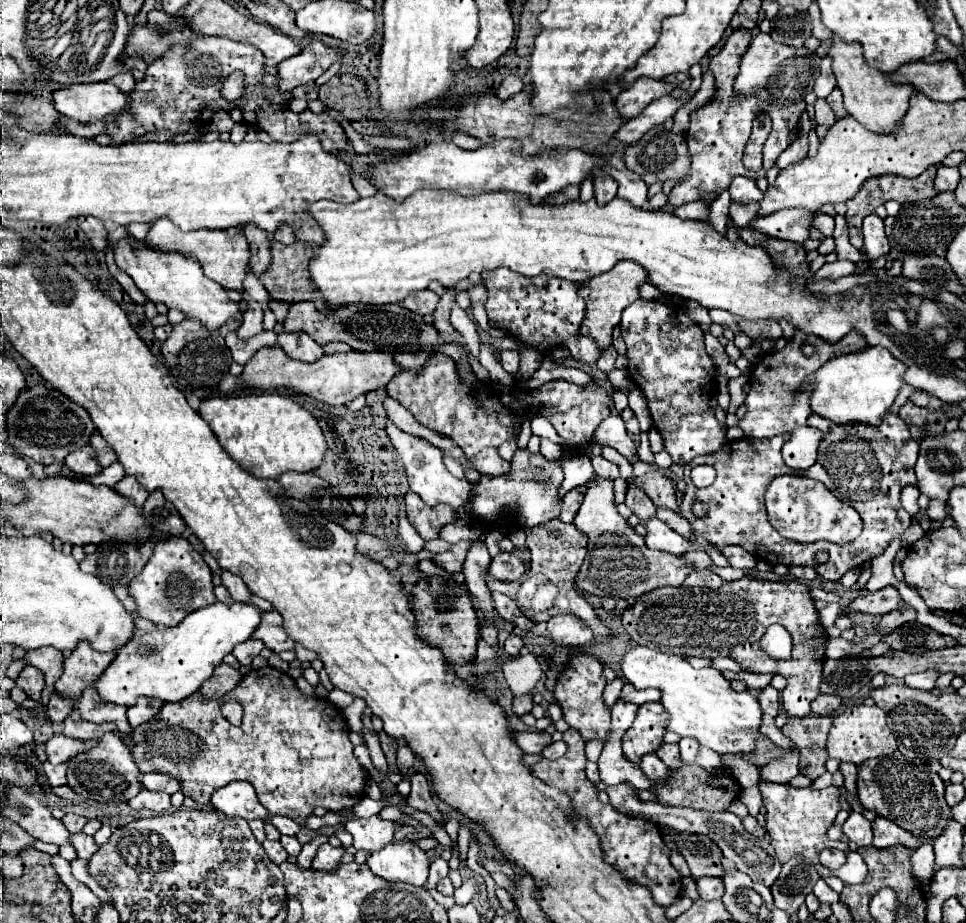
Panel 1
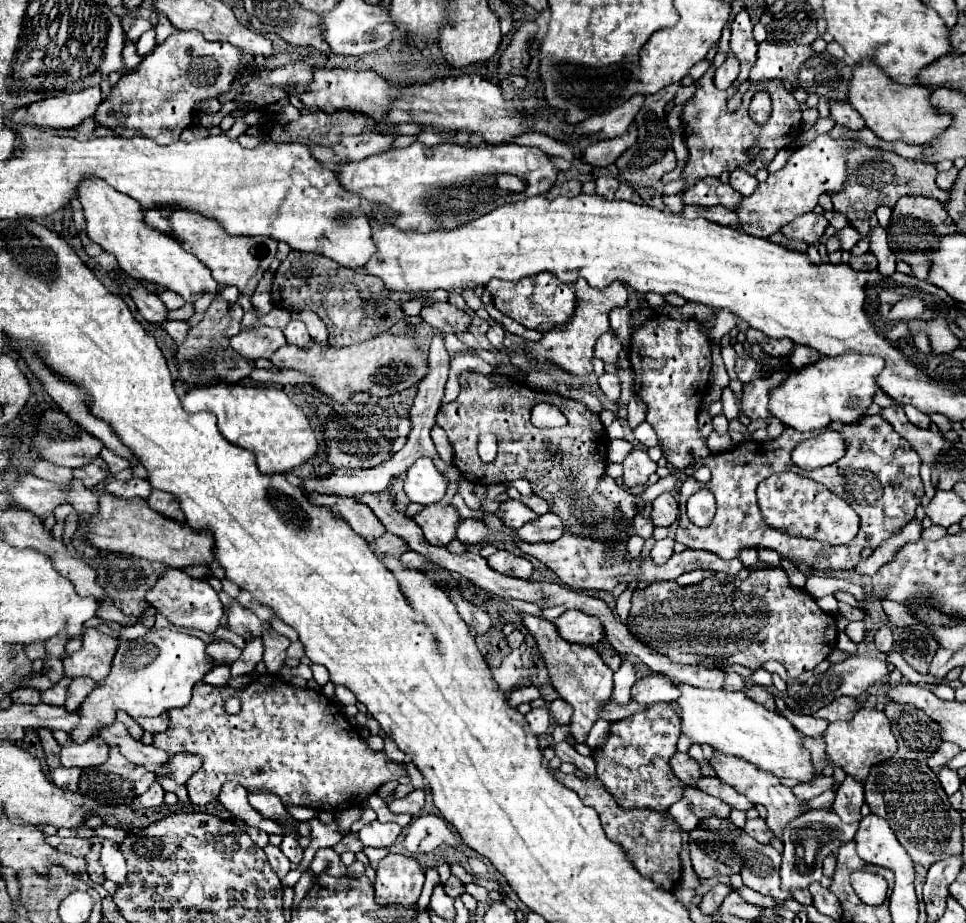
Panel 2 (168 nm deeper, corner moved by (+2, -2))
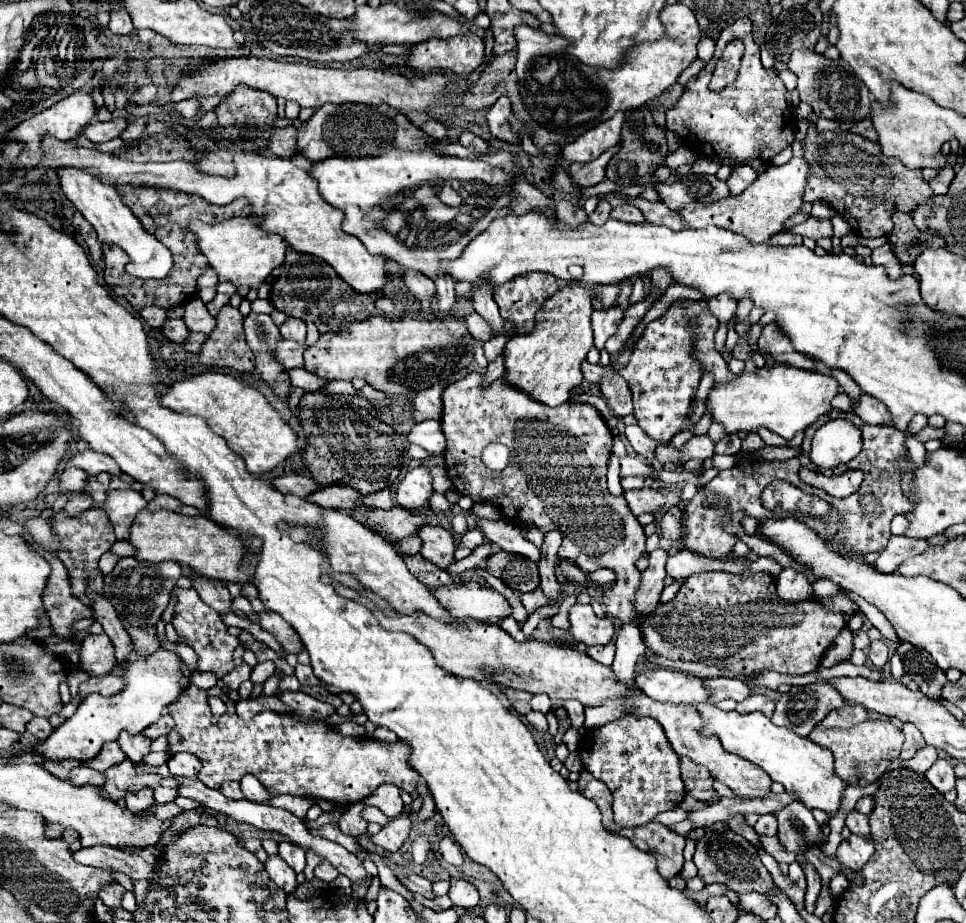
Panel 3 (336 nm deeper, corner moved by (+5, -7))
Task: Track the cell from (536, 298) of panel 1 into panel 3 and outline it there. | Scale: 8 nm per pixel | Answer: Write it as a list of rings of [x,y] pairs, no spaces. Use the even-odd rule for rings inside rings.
[[[528,273],[498,285],[494,299],[500,315],[512,323],[516,333],[530,333],[536,327],[536,313],[558,291],[558,281],[548,273]]]

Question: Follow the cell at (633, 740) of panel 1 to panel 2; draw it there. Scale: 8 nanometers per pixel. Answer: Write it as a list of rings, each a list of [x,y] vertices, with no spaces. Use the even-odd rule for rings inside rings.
[[[667,702],[651,704],[643,712],[611,724],[607,742],[595,750],[597,778],[623,810],[647,808],[667,812],[671,804],[683,798],[683,782],[675,778],[669,764],[671,756],[677,752],[679,732],[681,720]]]

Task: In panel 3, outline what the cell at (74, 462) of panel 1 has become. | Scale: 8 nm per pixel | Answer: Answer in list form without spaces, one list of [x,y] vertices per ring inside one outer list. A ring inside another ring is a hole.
[[[100,473],[96,477],[90,477],[86,483],[86,493],[92,495],[92,499],[96,503],[102,503],[106,499],[106,491],[108,491],[108,483],[110,483],[110,475],[108,473]]]

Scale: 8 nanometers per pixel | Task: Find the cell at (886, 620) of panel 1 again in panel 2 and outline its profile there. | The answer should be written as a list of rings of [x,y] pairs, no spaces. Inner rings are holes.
[[[881,626],[875,632],[875,646],[877,646],[879,652],[889,652],[893,648],[893,634],[887,626]]]

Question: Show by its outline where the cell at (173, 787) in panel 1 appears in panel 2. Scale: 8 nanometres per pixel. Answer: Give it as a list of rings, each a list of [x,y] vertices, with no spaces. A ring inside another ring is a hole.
[[[175,754],[175,758],[171,758],[171,772],[173,772],[173,780],[177,784],[185,784],[199,768],[201,768],[203,760],[197,754]]]

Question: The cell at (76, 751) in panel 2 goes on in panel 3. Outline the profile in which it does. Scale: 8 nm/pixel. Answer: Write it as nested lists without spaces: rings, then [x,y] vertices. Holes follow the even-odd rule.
[[[112,741],[112,743],[104,743],[104,747],[102,747],[100,755],[96,755],[96,759],[82,761],[82,765],[84,765],[84,767],[92,767],[92,769],[104,773],[108,767],[112,767],[112,765],[124,761],[124,759],[126,759],[124,751],[120,749],[120,745],[118,745],[116,741]]]

